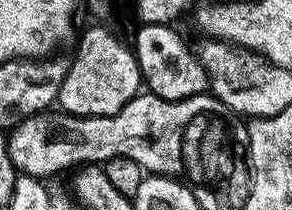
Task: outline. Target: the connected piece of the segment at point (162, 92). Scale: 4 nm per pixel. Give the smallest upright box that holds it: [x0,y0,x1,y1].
[133,25,209,102]

